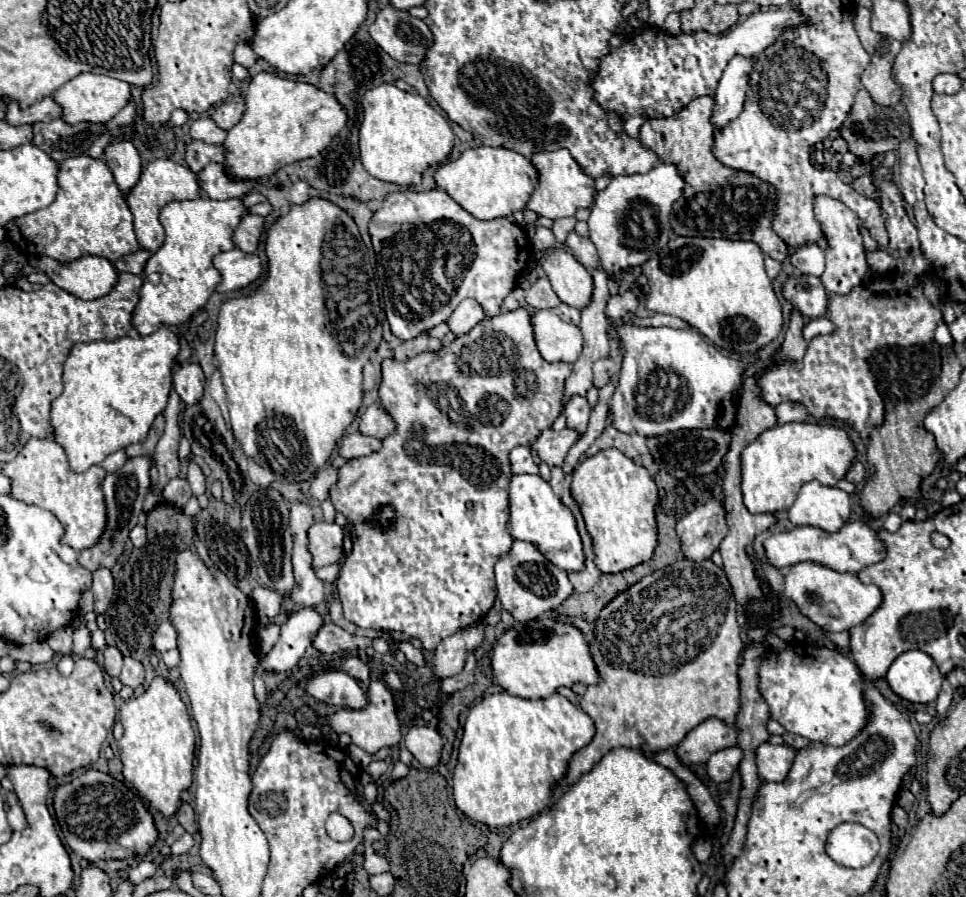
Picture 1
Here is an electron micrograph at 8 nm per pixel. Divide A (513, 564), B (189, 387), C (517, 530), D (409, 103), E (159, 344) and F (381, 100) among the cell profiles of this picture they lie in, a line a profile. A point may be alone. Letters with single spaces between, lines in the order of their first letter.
A
B
C
D F
E

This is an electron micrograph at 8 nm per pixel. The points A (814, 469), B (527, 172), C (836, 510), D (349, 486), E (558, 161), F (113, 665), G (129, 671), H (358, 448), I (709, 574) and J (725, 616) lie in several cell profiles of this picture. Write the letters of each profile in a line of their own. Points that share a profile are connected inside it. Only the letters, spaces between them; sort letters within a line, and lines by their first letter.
A
B
C
D
E
F
G
H
I J

